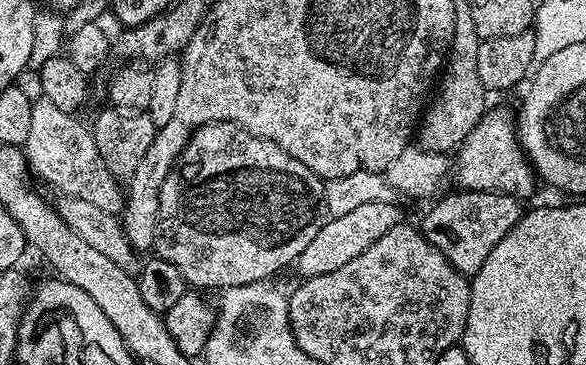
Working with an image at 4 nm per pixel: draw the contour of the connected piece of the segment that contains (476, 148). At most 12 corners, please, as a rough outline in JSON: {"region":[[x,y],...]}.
{"region":[[487,110],[457,148],[452,175],[468,191],[519,201],[534,191],[516,119]]}

